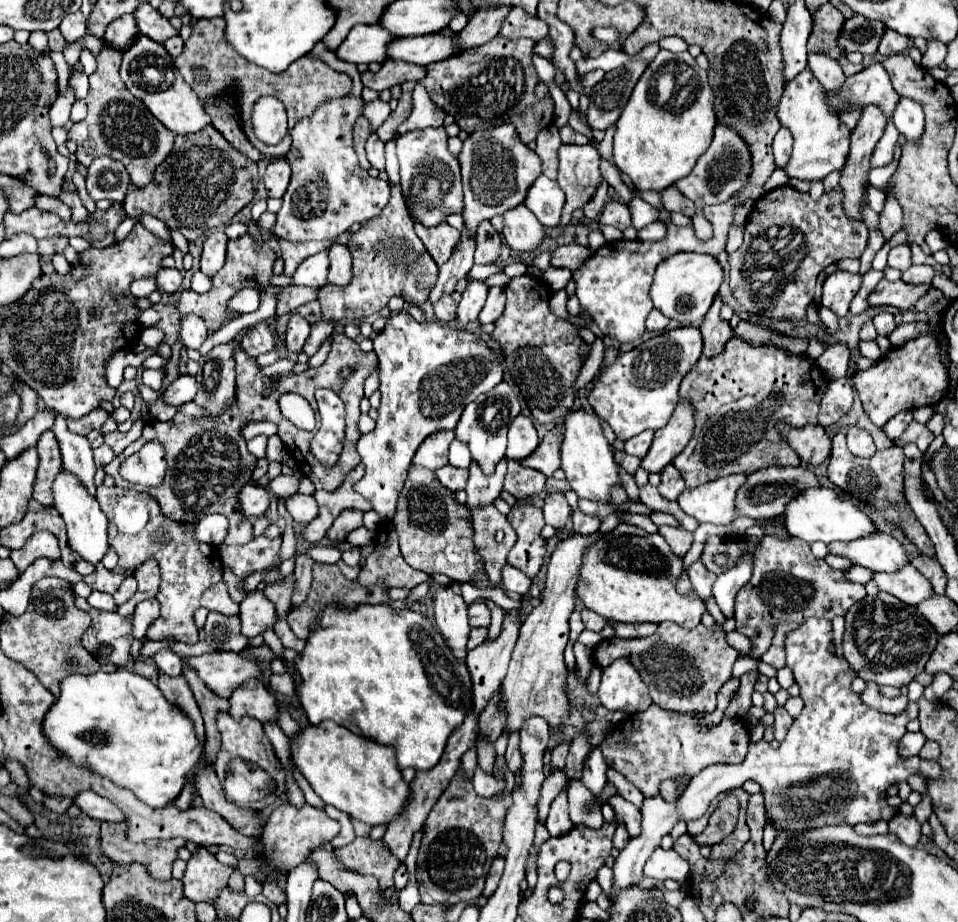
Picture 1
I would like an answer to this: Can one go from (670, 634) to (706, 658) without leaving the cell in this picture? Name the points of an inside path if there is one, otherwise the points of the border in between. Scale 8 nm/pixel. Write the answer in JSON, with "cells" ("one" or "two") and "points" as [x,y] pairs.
{"cells":"one","points":[[684,643]]}

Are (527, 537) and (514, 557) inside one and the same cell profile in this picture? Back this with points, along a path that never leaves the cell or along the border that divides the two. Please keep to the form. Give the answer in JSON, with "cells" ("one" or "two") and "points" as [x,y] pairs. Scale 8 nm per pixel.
{"cells":"one","points":[[520,547]]}

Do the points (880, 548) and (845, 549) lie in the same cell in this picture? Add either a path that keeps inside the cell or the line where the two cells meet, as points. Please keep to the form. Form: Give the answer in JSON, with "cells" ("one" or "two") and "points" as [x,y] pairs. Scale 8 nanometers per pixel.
{"cells":"one","points":[[863,551]]}

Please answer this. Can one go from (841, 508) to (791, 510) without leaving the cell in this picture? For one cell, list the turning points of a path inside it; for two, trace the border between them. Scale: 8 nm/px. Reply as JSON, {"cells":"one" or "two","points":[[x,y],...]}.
{"cells":"one","points":[[816,508]]}

